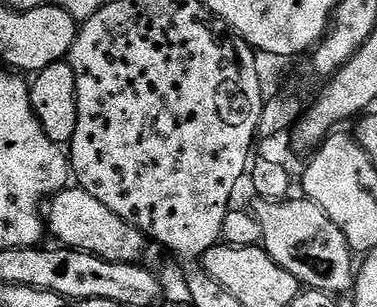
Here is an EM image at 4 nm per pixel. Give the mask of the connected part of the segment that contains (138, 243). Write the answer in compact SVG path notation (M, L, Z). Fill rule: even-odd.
M69 186L59 189L47 201L48 220L46 216L46 228L49 233L52 232L57 236L59 243L66 248L76 248L80 252L89 252L103 260L110 262L122 262L123 264L134 264L143 261L144 244L146 245L146 237L139 228L135 228L132 224L126 223L118 214L114 214L114 210L110 210L110 206L106 206L103 200L91 196L85 188L79 186Z

